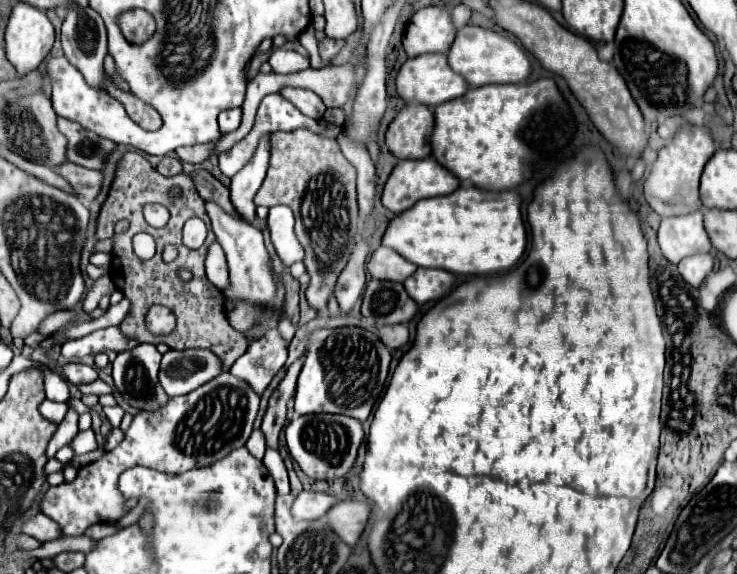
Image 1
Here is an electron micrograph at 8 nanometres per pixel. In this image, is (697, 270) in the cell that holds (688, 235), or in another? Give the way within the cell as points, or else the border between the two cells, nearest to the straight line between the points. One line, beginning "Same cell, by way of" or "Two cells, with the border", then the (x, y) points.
Two cells, with the border (677, 265), (678, 263), (680, 263), (680, 261), (682, 261), (682, 259), (685, 259), (686, 257), (691, 257), (695, 254), (704, 254), (712, 252)

